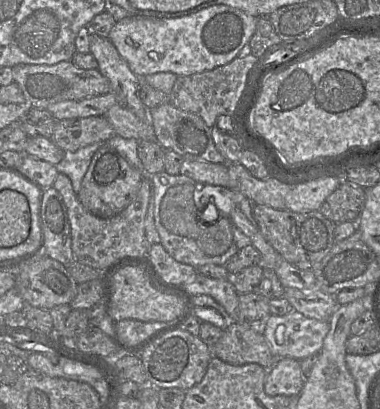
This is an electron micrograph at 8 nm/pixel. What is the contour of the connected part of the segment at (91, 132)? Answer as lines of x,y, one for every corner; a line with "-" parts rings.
105,116
63,119
56,121
51,140
65,152
75,152
116,135

